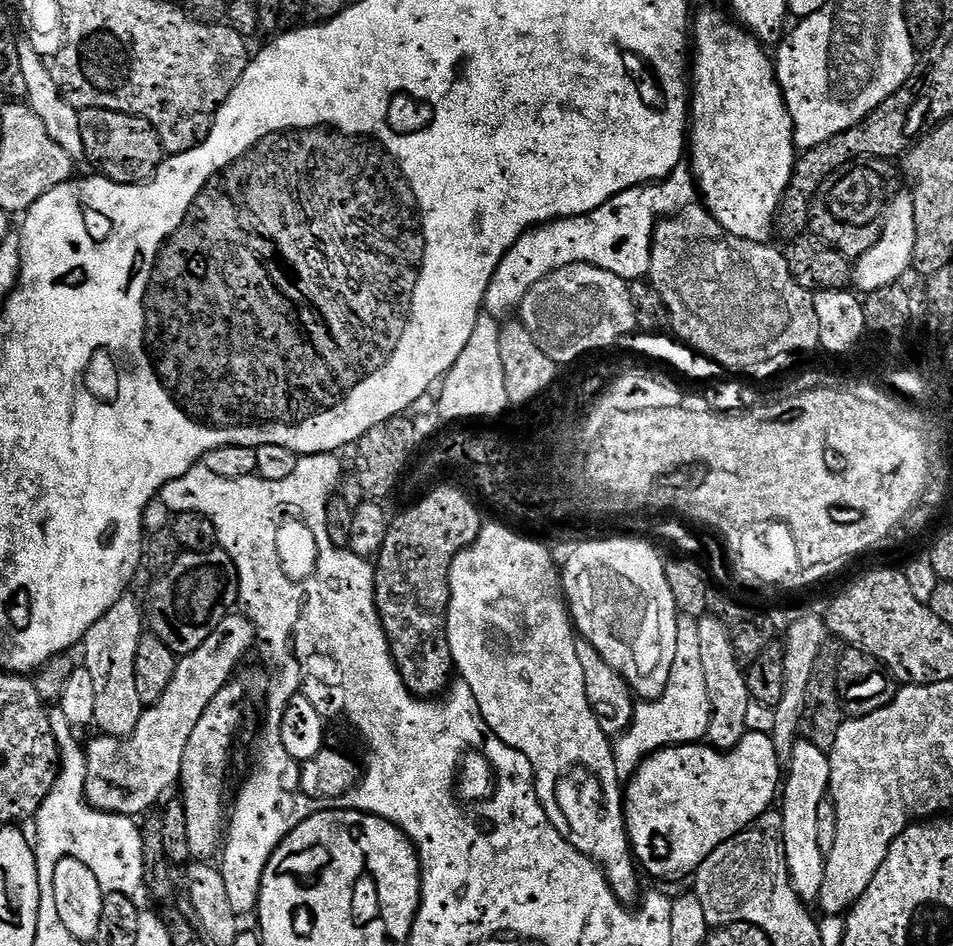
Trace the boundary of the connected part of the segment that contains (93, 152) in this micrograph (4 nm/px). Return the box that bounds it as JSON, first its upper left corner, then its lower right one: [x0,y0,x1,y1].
[79,108,166,184]

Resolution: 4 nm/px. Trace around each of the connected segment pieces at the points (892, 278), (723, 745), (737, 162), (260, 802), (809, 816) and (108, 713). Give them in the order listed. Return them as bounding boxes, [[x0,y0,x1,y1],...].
[[850,191,918,294],[698,614,750,750],[690,12,798,244],[218,710,315,914],[782,738,830,906],[82,594,144,738]]

